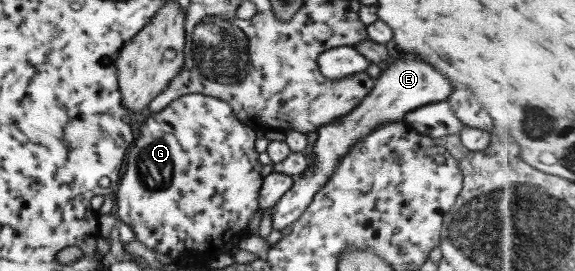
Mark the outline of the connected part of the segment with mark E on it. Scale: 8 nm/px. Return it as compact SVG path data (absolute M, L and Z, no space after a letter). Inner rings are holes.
M395 52L391 64L384 71L380 71L379 76L373 80L372 88L362 101L358 102L346 115L338 116L329 124L317 127L316 140L312 143L311 152L314 153L314 160L306 166L306 170L294 178L290 190L269 208L272 230L280 232L300 218L306 207L309 207L315 193L330 179L340 157L346 155L358 139L369 135L382 123L403 121L404 115L415 112L422 105L448 99L454 88L448 83L448 79L442 77L438 71L434 71L430 65L426 65L422 59L414 59L414 57L410 59L408 55Z

